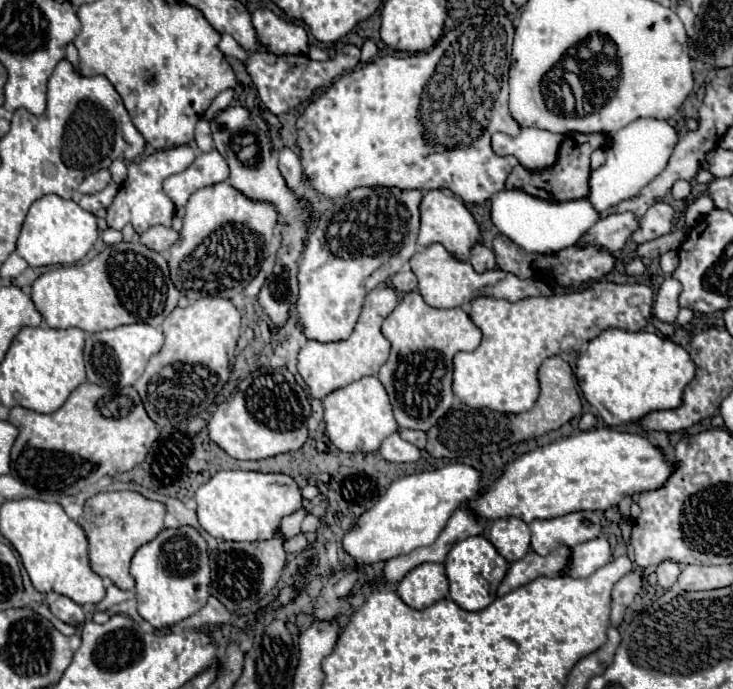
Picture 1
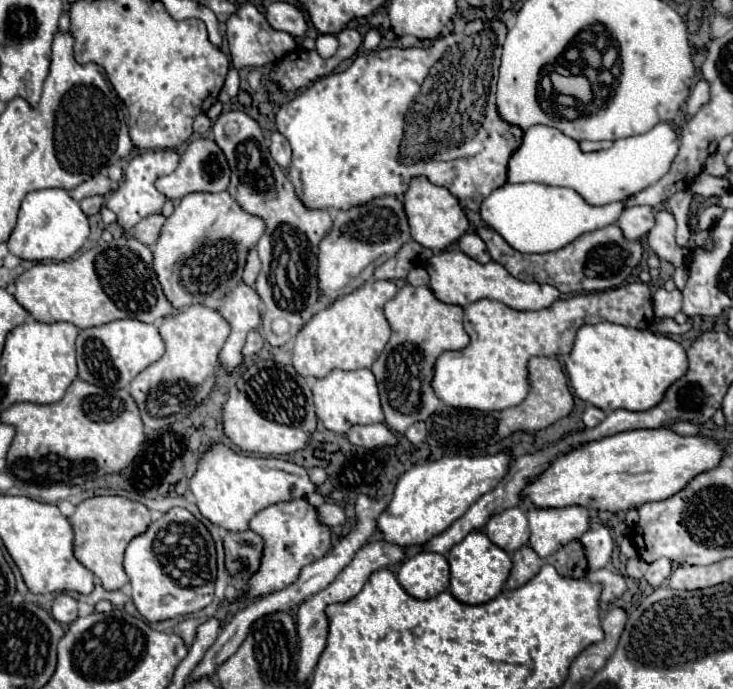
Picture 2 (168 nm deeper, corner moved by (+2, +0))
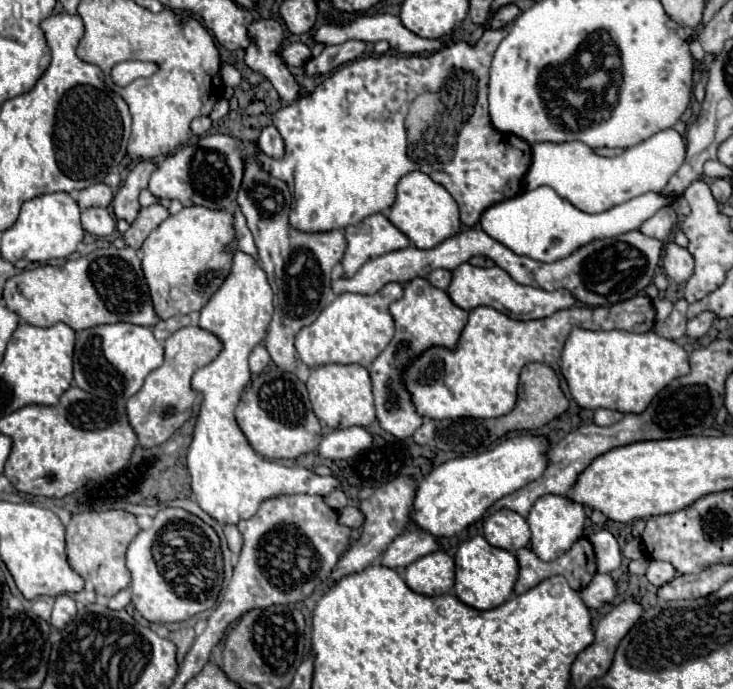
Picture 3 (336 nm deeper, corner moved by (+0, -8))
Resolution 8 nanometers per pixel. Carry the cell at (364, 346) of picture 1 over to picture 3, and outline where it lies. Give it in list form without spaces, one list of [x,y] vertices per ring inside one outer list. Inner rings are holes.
[[[388,283],[376,295],[354,295],[342,293],[338,295],[320,315],[318,319],[302,327],[296,335],[296,351],[298,359],[314,369],[318,365],[362,365],[368,367],[390,343],[394,337],[394,321],[388,313],[388,305],[402,297],[400,283]]]

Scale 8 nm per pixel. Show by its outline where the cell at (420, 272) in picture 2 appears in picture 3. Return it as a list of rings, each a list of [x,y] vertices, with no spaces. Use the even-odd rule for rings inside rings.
[[[436,269],[434,273],[428,273],[426,279],[430,281],[430,285],[434,285],[438,289],[446,289],[450,283],[450,277],[452,277],[452,273],[448,269]]]

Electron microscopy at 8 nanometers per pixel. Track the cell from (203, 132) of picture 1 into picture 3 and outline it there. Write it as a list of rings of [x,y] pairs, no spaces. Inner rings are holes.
[[[198,117],[198,119],[194,119],[194,121],[192,121],[192,133],[194,133],[194,135],[198,135],[198,137],[206,135],[206,133],[210,131],[210,127],[212,127],[210,117]]]

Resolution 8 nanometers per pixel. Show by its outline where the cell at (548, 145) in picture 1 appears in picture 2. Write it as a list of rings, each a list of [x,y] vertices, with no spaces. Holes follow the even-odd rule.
[[[660,123],[644,135],[618,139],[610,149],[592,153],[584,153],[572,137],[566,137],[554,127],[534,125],[532,129],[524,131],[524,141],[508,163],[508,169],[512,173],[508,175],[508,183],[534,181],[544,185],[570,187],[576,189],[576,193],[580,193],[590,205],[608,205],[612,201],[626,201],[628,197],[662,179],[668,173],[678,149],[680,139],[668,123]],[[530,169],[532,175],[522,175]]]

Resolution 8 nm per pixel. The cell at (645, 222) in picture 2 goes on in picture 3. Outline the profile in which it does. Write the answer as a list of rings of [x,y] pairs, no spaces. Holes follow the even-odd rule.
[[[666,207],[666,209],[660,209],[654,217],[646,219],[642,225],[640,225],[640,233],[646,233],[648,237],[654,237],[654,239],[660,239],[660,241],[668,241],[674,227],[676,227],[676,213],[672,207]]]

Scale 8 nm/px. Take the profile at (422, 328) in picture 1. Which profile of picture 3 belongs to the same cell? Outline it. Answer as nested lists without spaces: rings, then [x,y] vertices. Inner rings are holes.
[[[412,279],[404,287],[404,297],[394,301],[390,305],[390,315],[394,317],[396,323],[396,335],[388,343],[388,347],[376,357],[376,361],[368,367],[370,377],[372,377],[372,391],[374,391],[374,405],[376,405],[376,415],[380,421],[380,427],[398,437],[406,439],[410,437],[418,425],[422,425],[422,415],[416,411],[416,405],[410,397],[410,391],[404,385],[404,369],[410,365],[410,361],[418,359],[426,349],[438,345],[446,347],[450,351],[456,349],[458,337],[468,321],[468,313],[460,307],[456,307],[448,293],[442,289],[432,287],[426,279]]]

